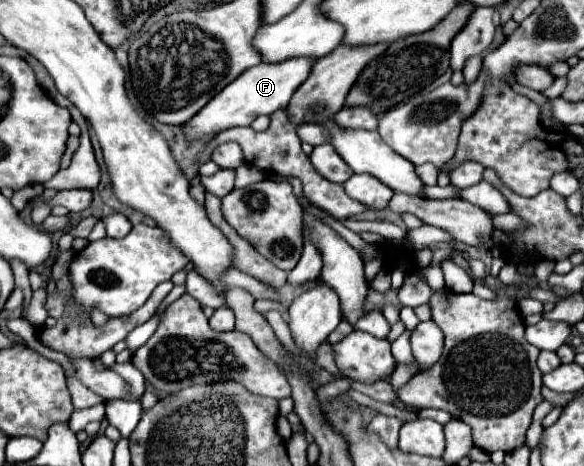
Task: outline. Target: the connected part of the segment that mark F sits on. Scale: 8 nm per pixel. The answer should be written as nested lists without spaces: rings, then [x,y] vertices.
[[[300,56],[300,58],[288,58],[278,64],[262,62],[254,68],[248,68],[242,76],[238,76],[238,80],[234,80],[218,96],[214,96],[214,100],[210,104],[206,104],[206,108],[202,112],[198,112],[198,116],[194,120],[188,120],[184,124],[186,136],[194,140],[204,134],[222,132],[222,130],[228,130],[234,126],[250,126],[254,122],[254,118],[258,118],[260,114],[272,114],[276,110],[286,108],[292,94],[308,78],[314,64],[316,64],[316,58]]]

